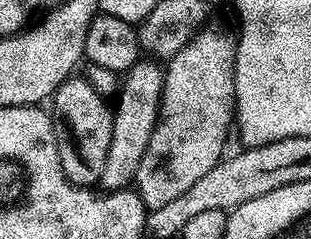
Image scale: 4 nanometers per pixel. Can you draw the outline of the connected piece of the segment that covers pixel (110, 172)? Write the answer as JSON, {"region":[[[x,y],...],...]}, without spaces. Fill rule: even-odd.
{"region":[[[140,59],[122,78],[113,105],[113,135],[109,139],[109,155],[105,155],[105,167],[98,179],[98,184],[104,185],[104,190],[128,188],[134,182],[137,167],[141,167],[141,159],[145,159],[149,135],[153,135],[153,127],[159,121],[159,100],[163,97],[164,70],[154,64],[158,65],[154,60]]]}

